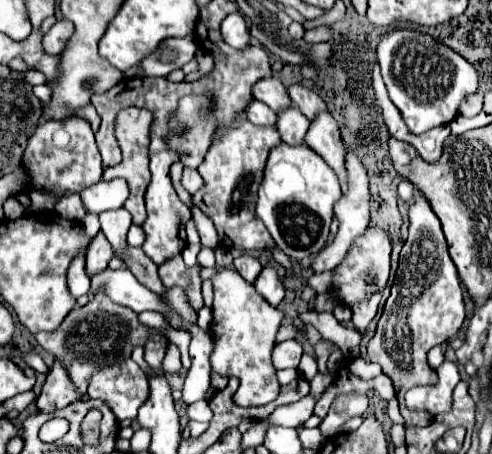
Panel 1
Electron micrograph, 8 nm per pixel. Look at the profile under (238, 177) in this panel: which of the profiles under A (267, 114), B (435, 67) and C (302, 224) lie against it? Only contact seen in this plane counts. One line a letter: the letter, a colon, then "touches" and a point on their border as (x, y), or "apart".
A: touches (255, 123)
B: apart
C: touches (257, 197)

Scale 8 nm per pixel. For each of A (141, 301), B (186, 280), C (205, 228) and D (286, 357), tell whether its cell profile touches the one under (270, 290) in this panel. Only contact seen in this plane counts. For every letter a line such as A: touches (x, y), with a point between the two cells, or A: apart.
A: apart
B: apart
C: apart
D: apart

